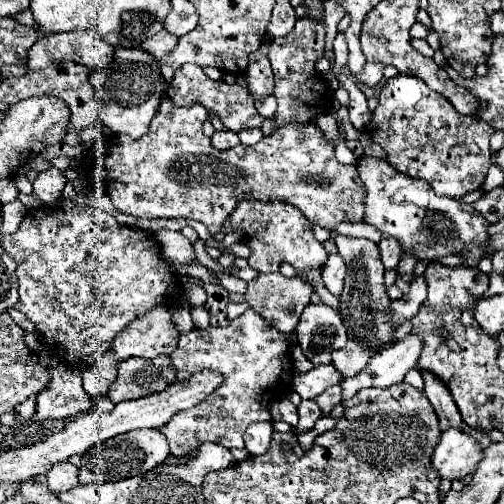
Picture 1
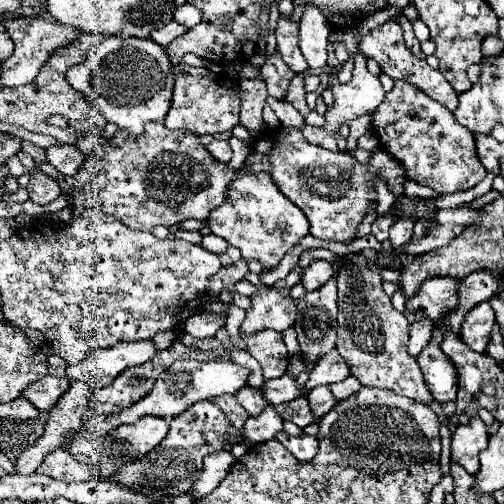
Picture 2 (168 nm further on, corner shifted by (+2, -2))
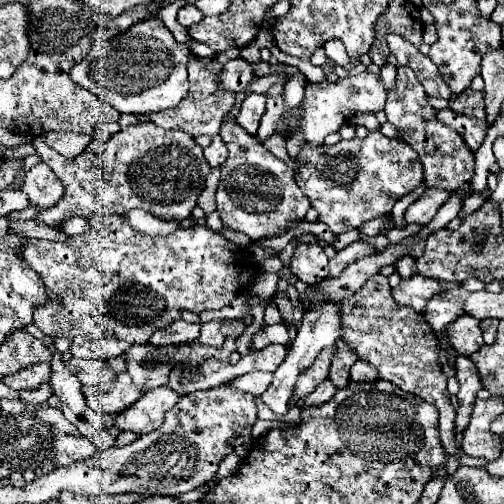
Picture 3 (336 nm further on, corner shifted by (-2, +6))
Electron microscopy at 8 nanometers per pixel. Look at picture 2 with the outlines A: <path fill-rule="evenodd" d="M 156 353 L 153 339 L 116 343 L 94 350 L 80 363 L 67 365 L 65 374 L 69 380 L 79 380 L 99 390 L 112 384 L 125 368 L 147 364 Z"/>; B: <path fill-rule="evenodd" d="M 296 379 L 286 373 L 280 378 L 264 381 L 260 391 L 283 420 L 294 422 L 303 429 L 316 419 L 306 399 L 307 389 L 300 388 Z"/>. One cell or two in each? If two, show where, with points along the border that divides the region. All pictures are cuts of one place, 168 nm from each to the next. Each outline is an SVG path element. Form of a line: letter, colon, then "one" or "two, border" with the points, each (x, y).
A: one
B: two, border (305, 395), (289, 400), (273, 406)

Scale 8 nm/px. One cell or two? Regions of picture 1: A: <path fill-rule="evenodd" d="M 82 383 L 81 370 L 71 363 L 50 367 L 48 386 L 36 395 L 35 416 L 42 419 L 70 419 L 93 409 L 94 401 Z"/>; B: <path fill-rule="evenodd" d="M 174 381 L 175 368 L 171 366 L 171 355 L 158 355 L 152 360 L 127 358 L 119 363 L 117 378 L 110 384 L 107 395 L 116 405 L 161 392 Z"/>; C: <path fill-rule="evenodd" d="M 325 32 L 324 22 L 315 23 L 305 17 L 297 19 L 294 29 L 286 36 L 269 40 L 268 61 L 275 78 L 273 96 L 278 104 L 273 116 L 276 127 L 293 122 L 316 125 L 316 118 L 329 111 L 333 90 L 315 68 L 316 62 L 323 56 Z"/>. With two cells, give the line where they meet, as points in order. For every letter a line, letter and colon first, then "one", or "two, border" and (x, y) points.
A: one
B: one
C: one

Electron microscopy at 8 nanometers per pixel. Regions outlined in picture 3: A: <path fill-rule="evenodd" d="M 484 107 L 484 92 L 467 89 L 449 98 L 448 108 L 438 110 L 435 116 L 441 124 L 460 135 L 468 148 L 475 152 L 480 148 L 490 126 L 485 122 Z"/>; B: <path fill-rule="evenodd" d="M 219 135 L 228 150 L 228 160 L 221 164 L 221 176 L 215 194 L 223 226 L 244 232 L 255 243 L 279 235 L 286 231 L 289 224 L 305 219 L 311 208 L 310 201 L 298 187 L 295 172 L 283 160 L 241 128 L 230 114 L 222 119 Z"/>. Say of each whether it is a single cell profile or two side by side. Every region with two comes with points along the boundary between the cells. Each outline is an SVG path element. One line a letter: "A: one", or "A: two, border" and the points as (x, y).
A: two, border (448, 108), (457, 113), (484, 120)
B: one

